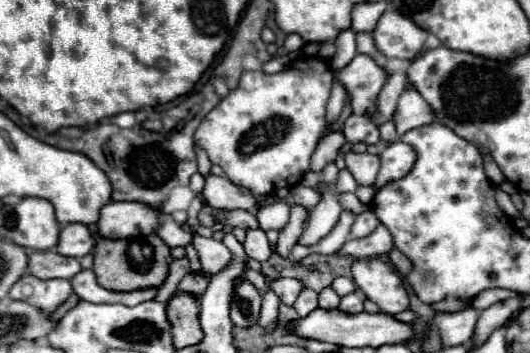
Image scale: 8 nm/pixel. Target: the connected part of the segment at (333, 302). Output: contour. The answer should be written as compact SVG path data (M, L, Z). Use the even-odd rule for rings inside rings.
M326 287L326 289L320 291L320 303L318 305L322 309L336 309L338 303L340 303L340 297L334 293L332 287Z

